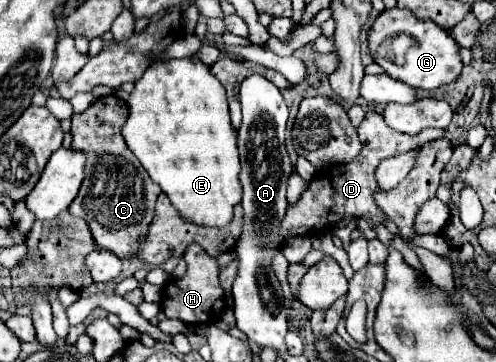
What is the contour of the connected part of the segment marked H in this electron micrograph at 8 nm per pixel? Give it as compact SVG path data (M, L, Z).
M190 245L184 253L184 261L188 263L186 275L162 287L162 311L166 317L176 317L188 325L208 325L216 321L224 309L224 289L216 277L216 259L208 257L200 245Z

